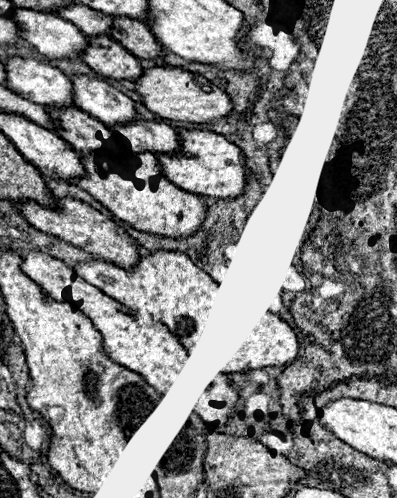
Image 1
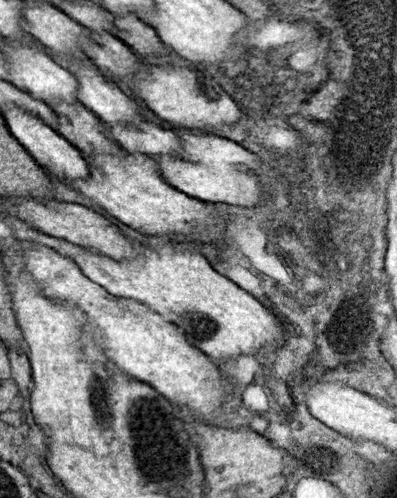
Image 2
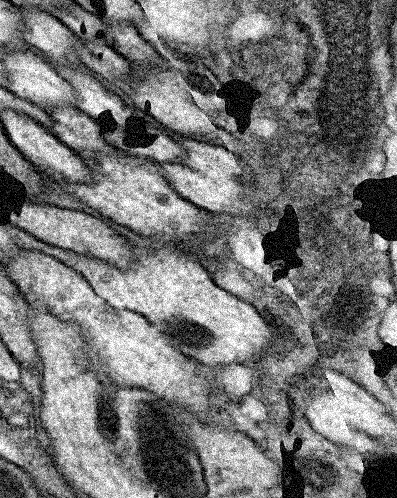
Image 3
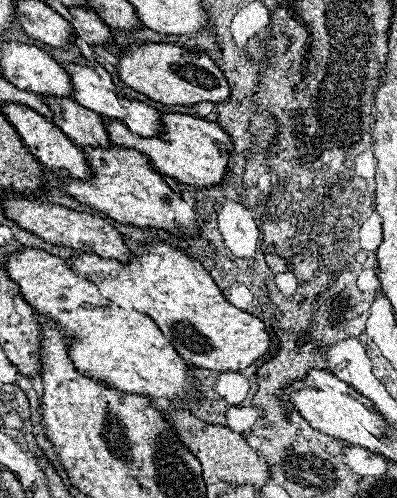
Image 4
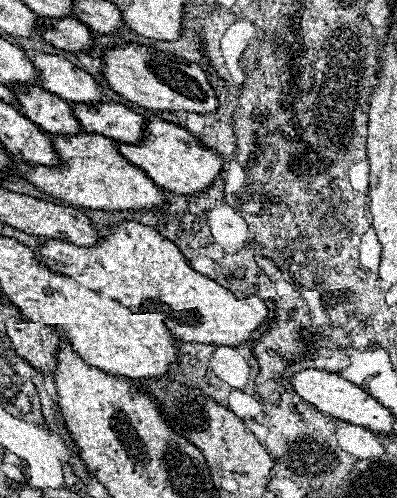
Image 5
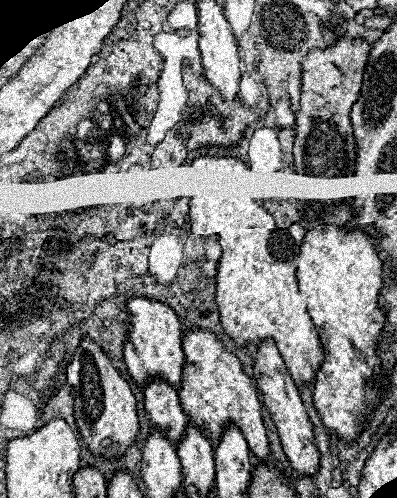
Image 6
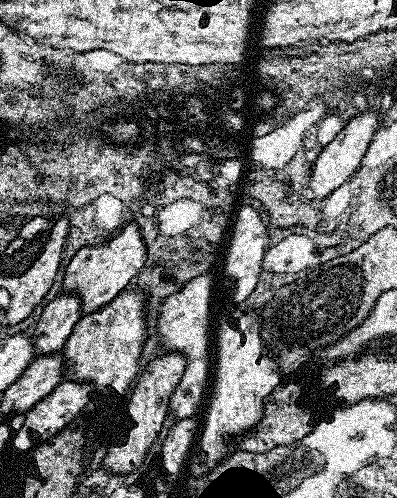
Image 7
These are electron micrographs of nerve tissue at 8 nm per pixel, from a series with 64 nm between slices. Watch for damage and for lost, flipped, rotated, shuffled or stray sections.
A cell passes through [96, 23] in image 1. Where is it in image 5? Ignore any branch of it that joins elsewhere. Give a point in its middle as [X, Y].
[46, 2]

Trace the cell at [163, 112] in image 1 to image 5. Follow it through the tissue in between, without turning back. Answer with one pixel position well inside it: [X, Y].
[158, 81]

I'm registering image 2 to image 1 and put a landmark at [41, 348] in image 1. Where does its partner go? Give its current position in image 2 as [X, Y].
[43, 347]

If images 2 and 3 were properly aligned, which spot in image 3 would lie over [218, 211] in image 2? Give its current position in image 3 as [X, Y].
[222, 222]

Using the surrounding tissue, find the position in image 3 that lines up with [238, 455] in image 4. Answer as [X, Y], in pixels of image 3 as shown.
[245, 456]

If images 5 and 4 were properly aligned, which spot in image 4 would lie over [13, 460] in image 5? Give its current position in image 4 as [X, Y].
[2, 473]

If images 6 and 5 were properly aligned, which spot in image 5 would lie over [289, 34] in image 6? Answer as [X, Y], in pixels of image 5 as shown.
[293, 455]

